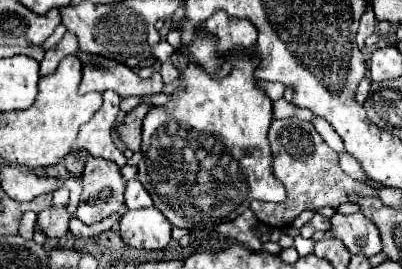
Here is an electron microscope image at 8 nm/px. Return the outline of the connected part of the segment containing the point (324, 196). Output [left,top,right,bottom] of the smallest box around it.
[250,117,378,229]

